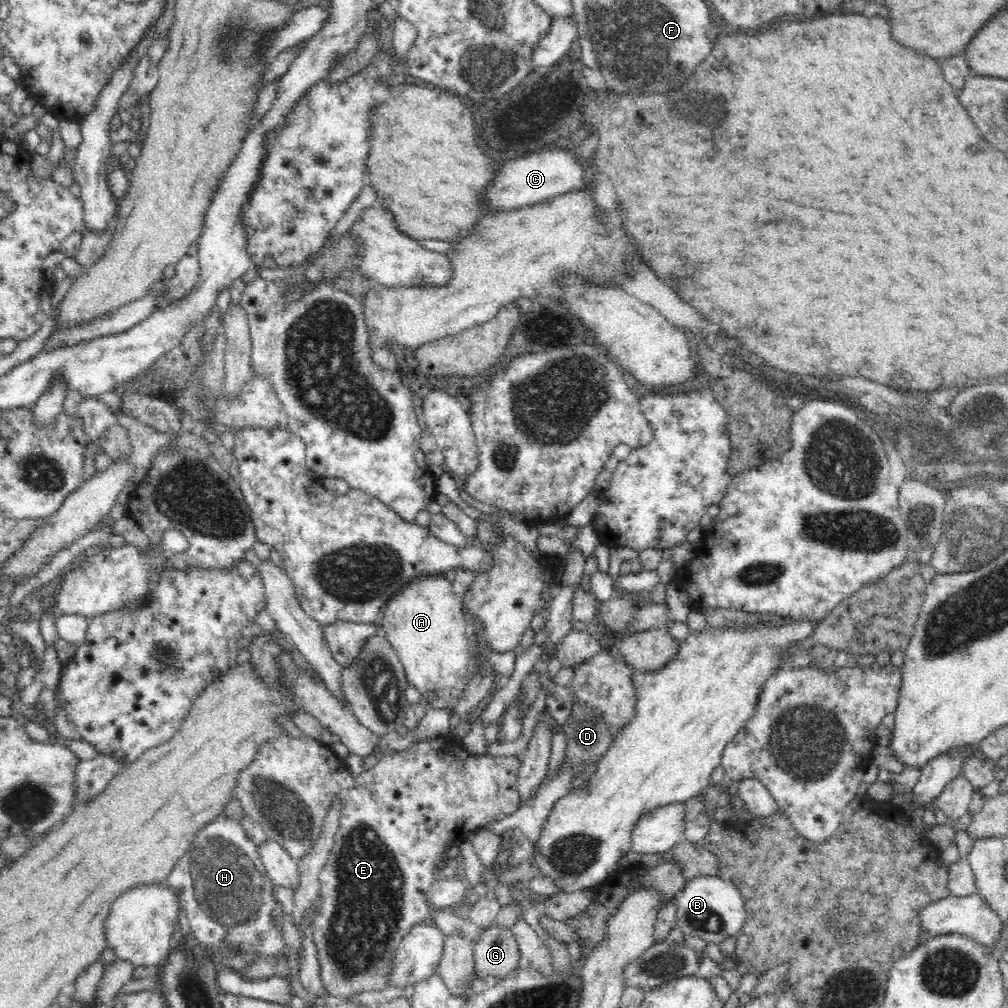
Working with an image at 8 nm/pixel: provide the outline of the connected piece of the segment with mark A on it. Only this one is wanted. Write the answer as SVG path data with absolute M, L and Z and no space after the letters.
M429 575L418 578L417 580L412 580L405 587L401 589L400 593L396 593L386 604L379 619L379 625L384 628L386 631L386 638L390 641L391 647L394 649L394 652L398 655L401 665L405 670L405 675L409 685L414 686L417 689L420 700L427 702L432 709L445 709L452 703L454 699L459 697L465 688L466 684L469 684L470 675L470 666L472 666L472 652L470 652L470 641L468 641L468 627L467 620L463 615L463 610L461 609L462 603L461 600L456 597L454 590L452 589L452 579L451 575Z

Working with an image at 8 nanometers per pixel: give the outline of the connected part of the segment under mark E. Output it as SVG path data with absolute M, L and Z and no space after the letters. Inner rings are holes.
M432 735L427 740L414 741L407 748L393 751L390 754L384 754L378 764L373 768L365 768L364 772L359 777L355 778L355 783L352 785L344 797L344 806L340 810L340 820L338 832L335 834L335 845L331 850L328 862L320 871L319 881L321 882L319 897L317 902L319 911L313 915L312 934L313 941L318 949L317 957L320 961L320 969L322 969L322 983L328 995L338 999L346 999L355 994L362 992L381 992L389 987L389 977L392 973L392 964L396 950L400 946L401 940L410 932L413 926L419 923L429 921L433 909L426 899L426 892L431 888L435 881L434 870L440 864L442 854L452 846L459 844L463 840L467 840L470 836L482 827L492 824L492 822L500 822L506 816L514 814L519 808L520 797L516 790L517 776L521 768L521 761L514 755L509 757L492 756L487 753L482 755L471 755L462 745L462 740L456 736Z

